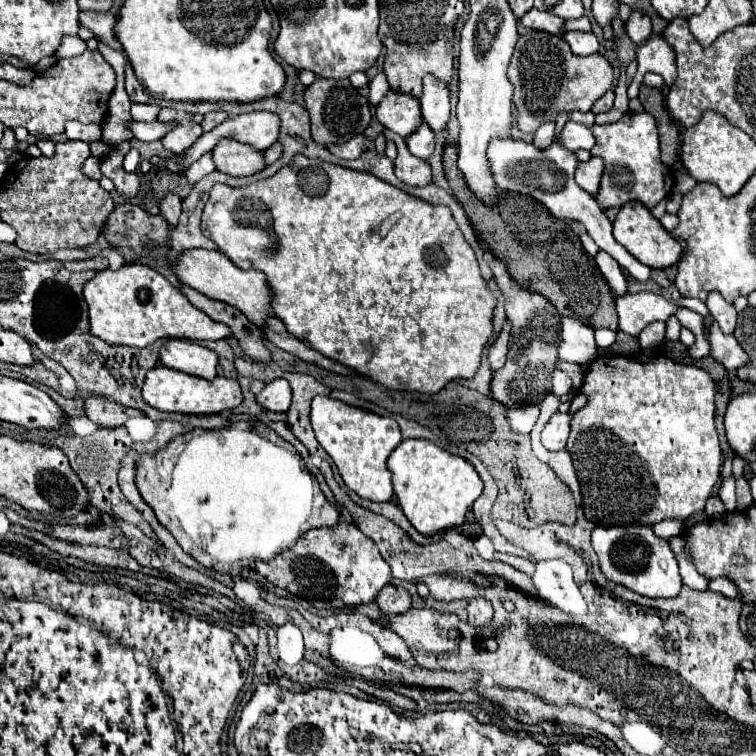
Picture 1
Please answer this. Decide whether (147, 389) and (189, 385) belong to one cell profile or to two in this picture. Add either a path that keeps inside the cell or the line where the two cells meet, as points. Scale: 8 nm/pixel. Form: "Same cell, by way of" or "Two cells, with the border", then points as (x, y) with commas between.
Same cell, by way of (168, 385)

